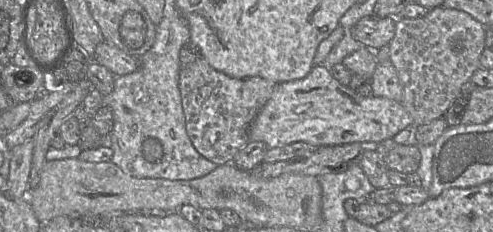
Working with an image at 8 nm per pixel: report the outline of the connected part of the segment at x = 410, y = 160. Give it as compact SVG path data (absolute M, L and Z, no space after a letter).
M391 138L369 147L375 148L388 169L404 174L417 172L421 161L419 146L402 145Z

